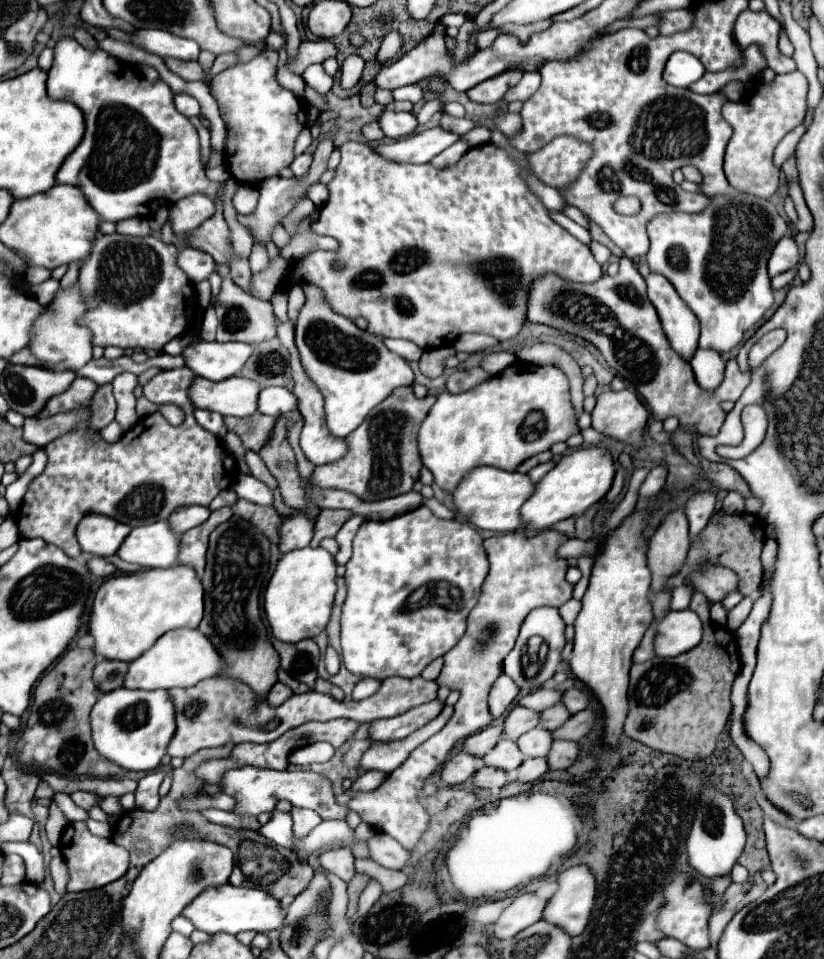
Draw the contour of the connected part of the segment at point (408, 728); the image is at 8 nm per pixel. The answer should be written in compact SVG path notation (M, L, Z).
M434 700L434 702L428 702L428 704L416 706L416 708L396 716L396 718L376 720L370 725L369 737L372 740L380 741L404 740L414 730L422 728L432 718L436 718L440 714L440 710L442 710L442 704L438 700Z

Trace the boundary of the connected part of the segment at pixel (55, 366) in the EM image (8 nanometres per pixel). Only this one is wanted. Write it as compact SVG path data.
M72 284L68 288L58 288L54 298L44 306L36 322L32 324L32 336L28 342L28 350L42 362L46 370L66 372L80 370L92 358L92 340L86 326L80 324L80 318L86 312L84 296L80 294L80 286Z

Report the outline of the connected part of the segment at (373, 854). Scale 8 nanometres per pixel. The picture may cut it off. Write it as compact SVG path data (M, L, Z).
M376 832L370 840L366 840L366 846L370 850L370 860L374 860L384 868L404 870L408 864L410 858L408 850L402 848L396 840L392 840L392 836L384 832Z

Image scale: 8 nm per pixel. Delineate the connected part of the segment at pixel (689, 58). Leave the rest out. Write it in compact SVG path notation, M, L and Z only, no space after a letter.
M674 52L668 58L668 64L664 68L664 80L666 84L676 86L676 88L688 88L698 78L702 78L704 72L706 70L696 56L688 52Z

